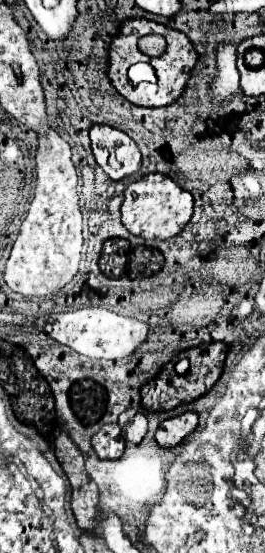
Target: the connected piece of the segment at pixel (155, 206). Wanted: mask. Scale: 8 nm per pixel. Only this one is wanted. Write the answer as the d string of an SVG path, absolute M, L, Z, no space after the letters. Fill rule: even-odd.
M161 173L143 175L141 179L133 181L129 189L131 187L135 187L137 193L125 197L125 203L123 203L125 207L121 205L121 211L125 211L121 221L133 235L139 235L143 239L169 239L169 237L175 237L193 215L193 195L189 191L183 191L167 175L161 175ZM133 221L145 221L145 223L133 223ZM143 225L147 229L143 229Z

